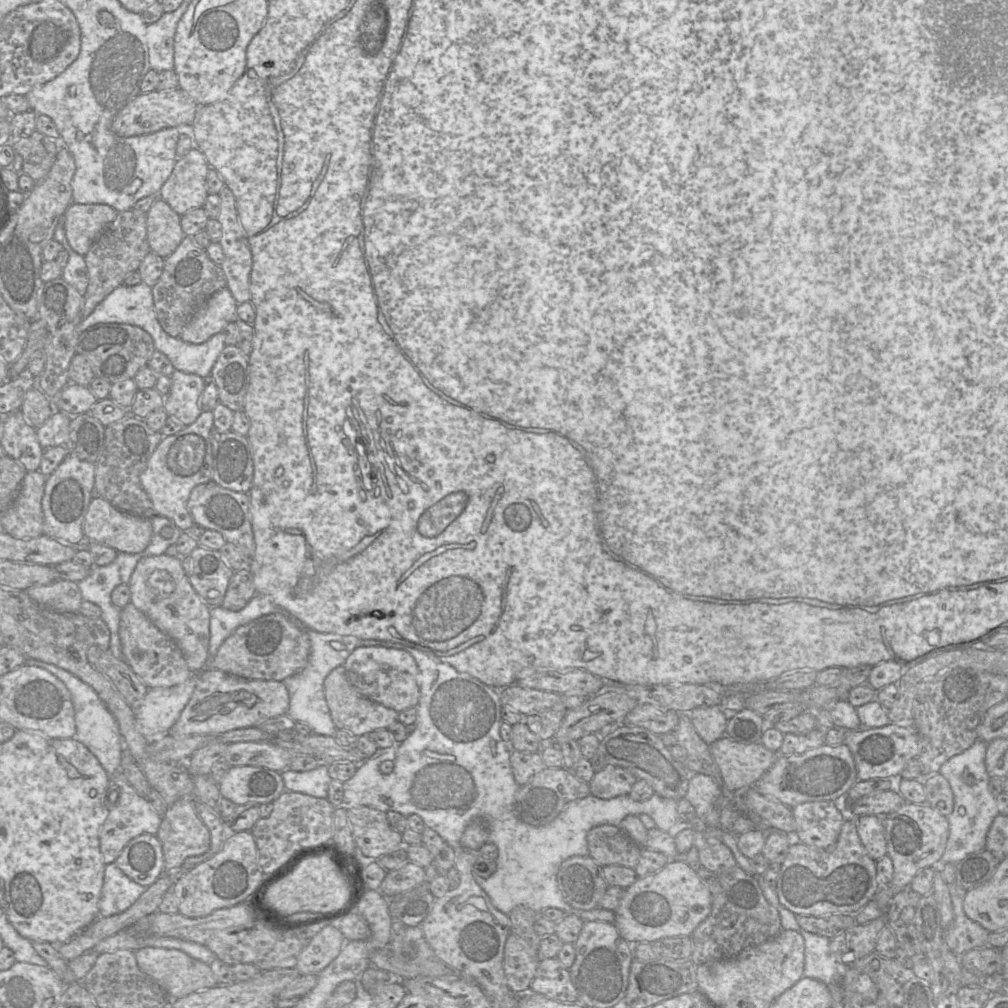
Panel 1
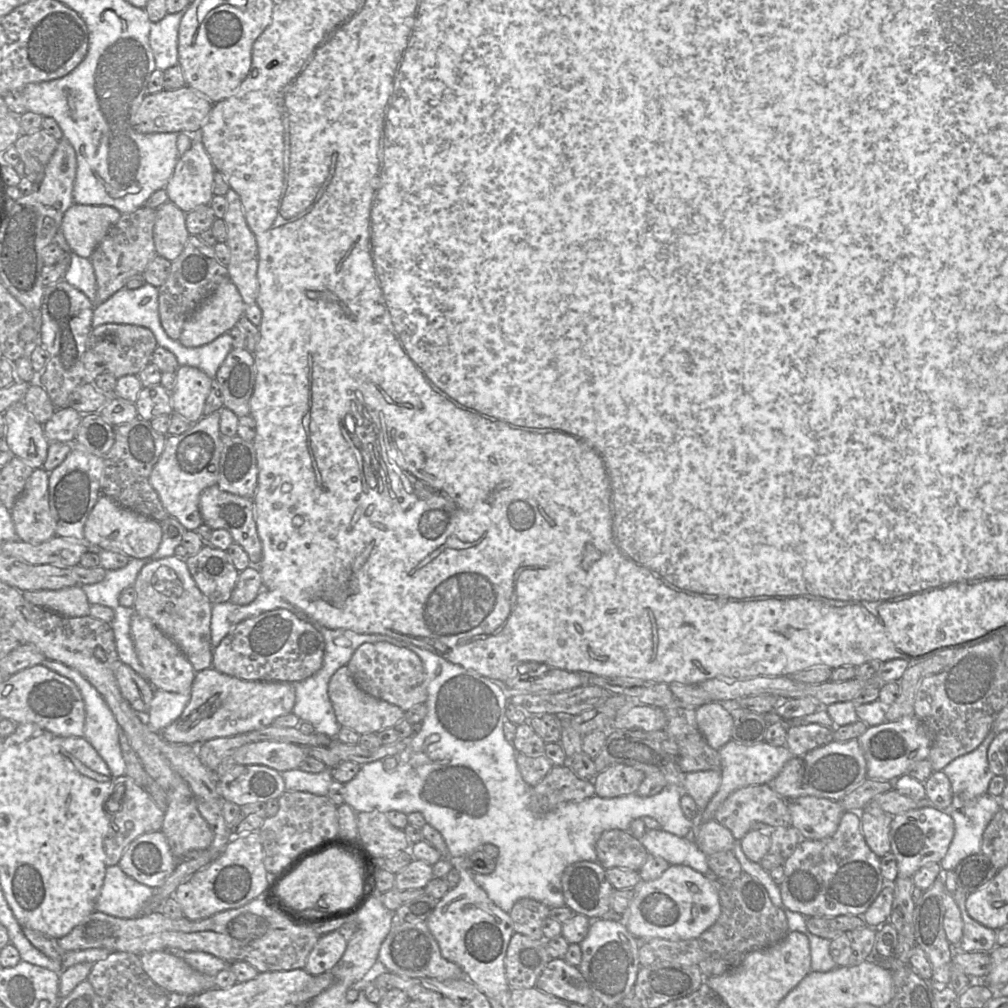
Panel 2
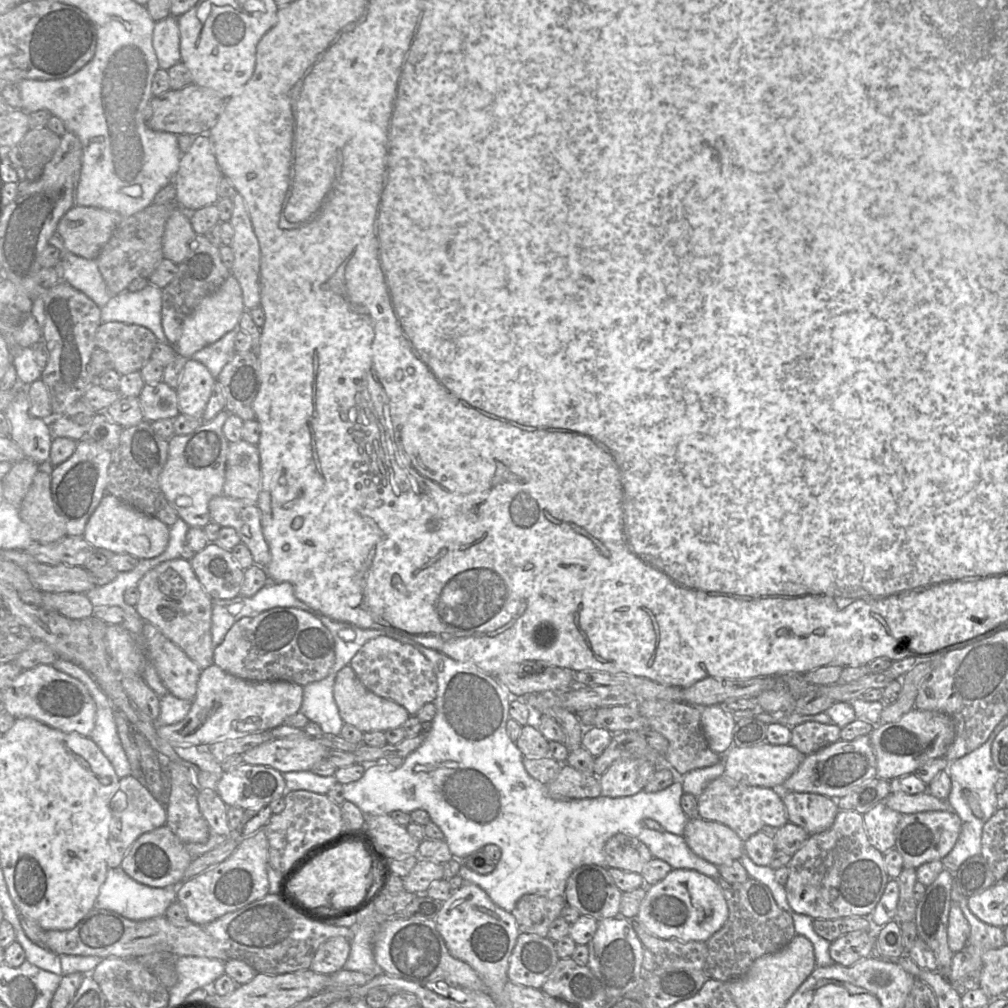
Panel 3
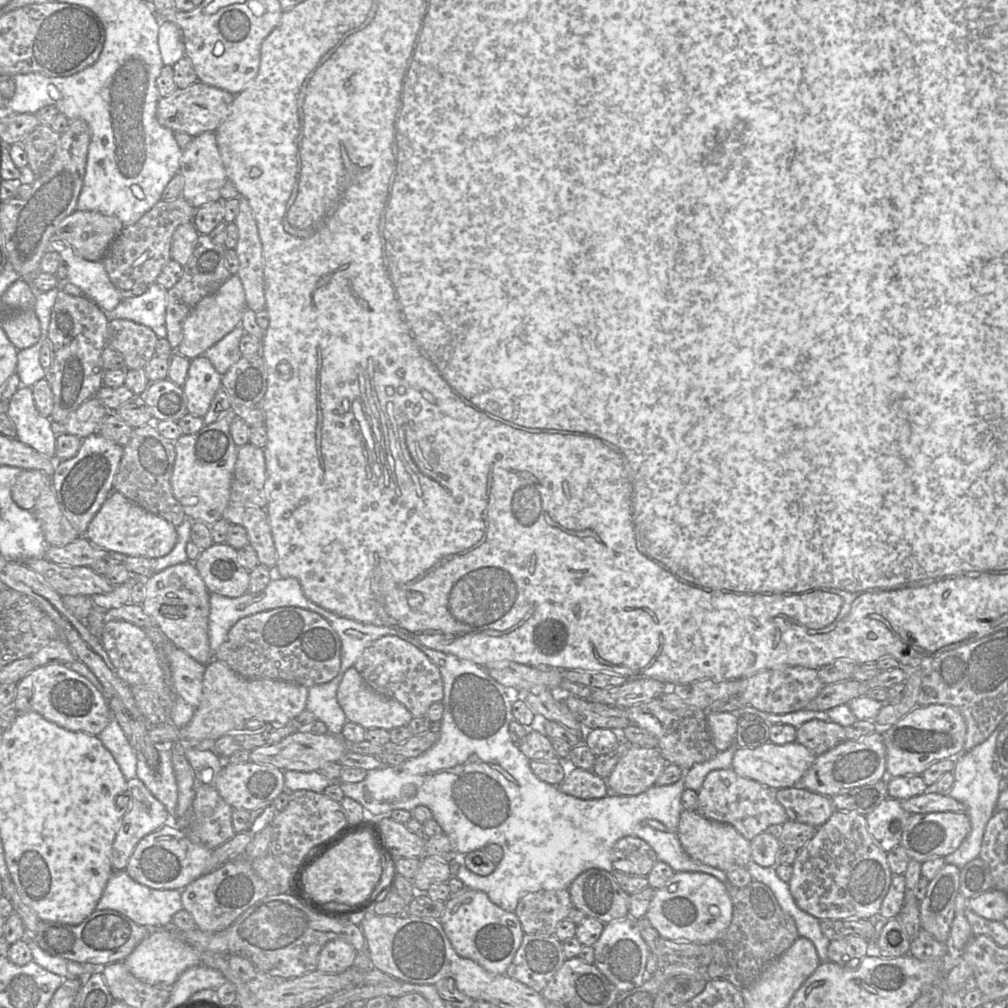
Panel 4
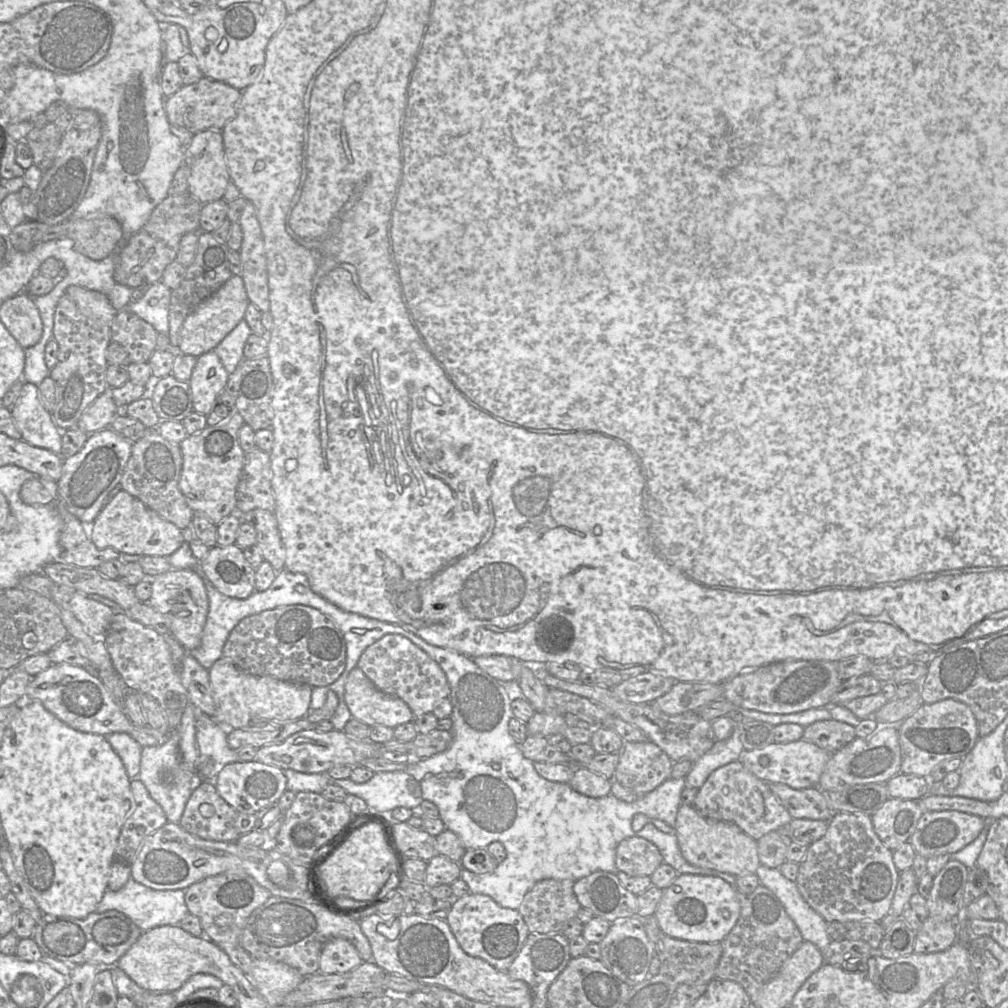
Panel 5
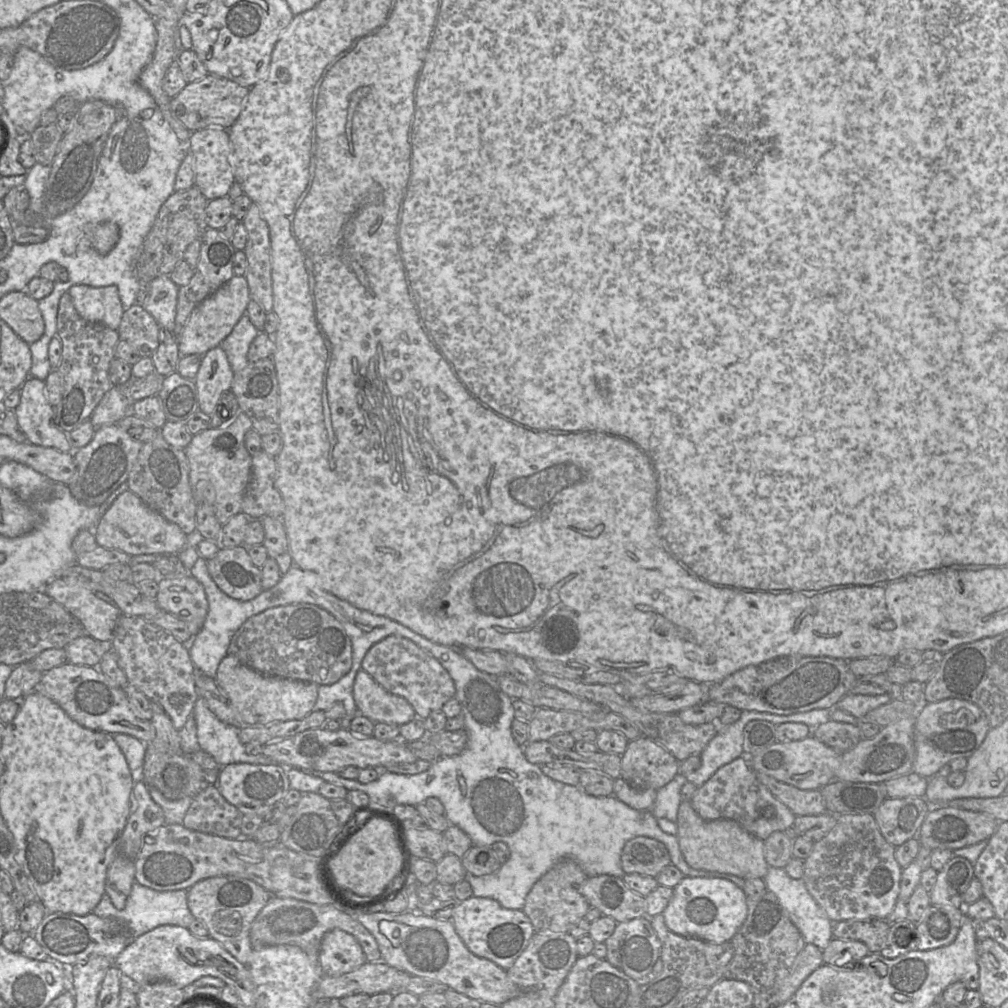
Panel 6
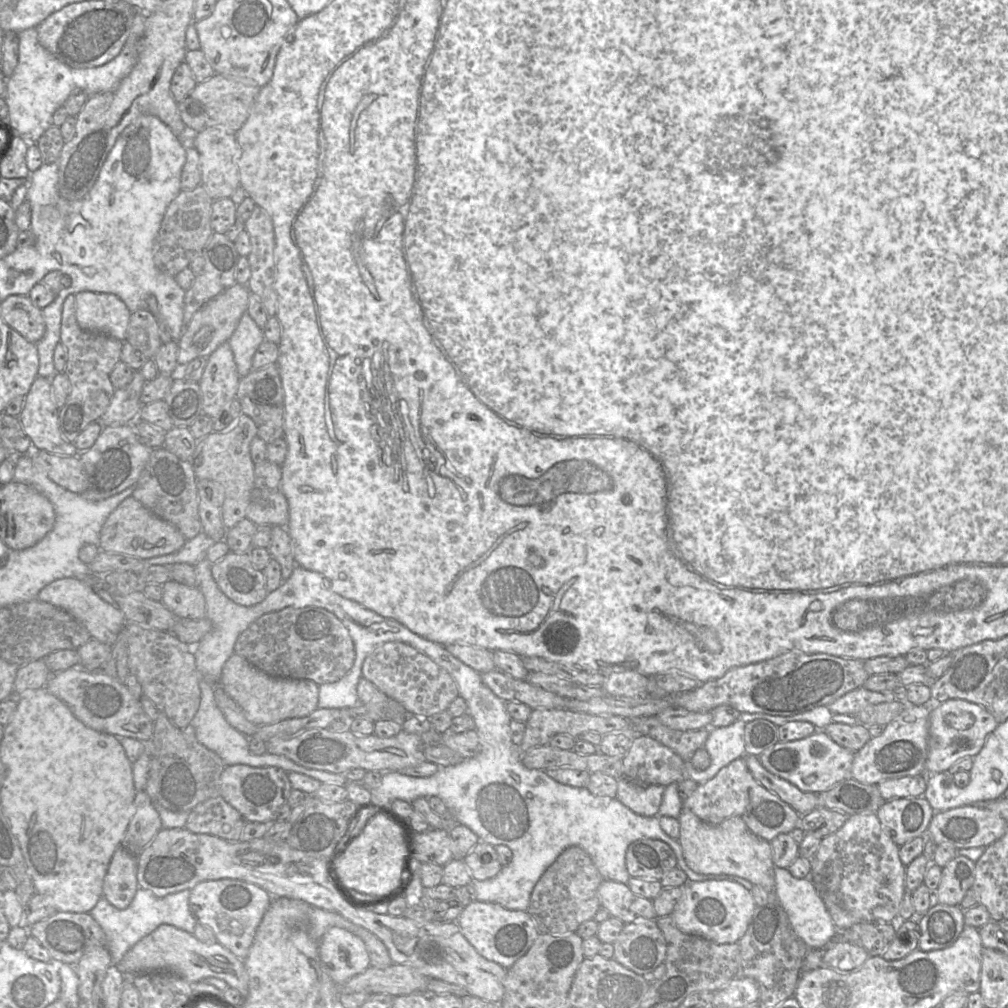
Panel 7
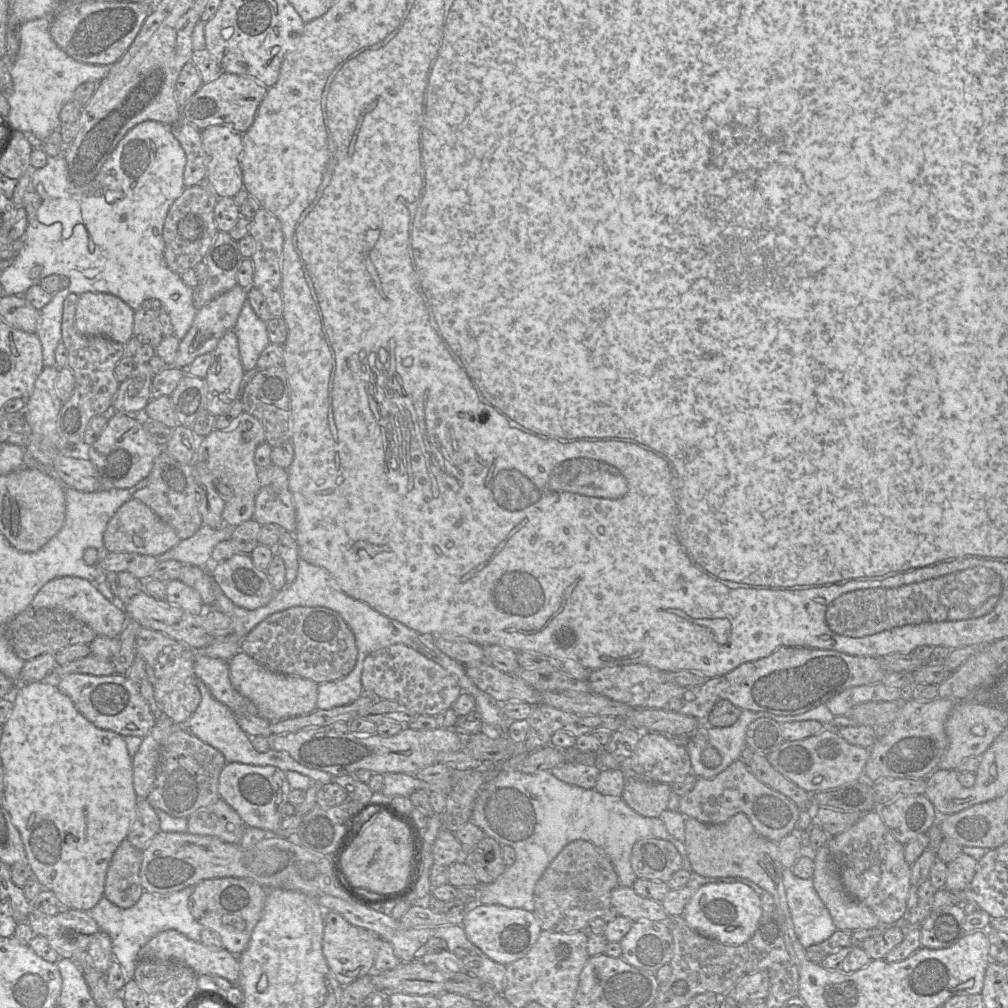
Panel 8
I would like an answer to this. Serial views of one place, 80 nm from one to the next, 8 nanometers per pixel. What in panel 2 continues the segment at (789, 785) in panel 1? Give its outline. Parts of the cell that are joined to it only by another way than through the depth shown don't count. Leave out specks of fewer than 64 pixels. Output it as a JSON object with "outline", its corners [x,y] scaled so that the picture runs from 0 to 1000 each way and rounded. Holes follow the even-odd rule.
{"outline":[[[850,733],[838,736],[824,735],[795,750],[782,754],[774,767],[761,777],[778,793],[810,790],[827,795],[834,793],[860,773],[857,747]]]}

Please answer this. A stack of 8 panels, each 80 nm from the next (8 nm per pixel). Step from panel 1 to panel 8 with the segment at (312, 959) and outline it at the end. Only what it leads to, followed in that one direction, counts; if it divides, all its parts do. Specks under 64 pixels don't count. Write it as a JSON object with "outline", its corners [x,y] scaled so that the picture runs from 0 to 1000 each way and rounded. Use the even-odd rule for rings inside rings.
{"outline":[[[331,904],[321,905],[319,943],[326,961],[339,978],[346,977],[371,963],[371,951],[378,932],[367,923],[347,917]]]}

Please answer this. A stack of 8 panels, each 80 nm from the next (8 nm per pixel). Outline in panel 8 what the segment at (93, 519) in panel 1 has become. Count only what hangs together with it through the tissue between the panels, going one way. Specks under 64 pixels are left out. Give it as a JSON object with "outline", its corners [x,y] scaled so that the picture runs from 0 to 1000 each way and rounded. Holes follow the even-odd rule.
{"outline":[[[130,494],[114,508],[106,519],[102,538],[108,548],[130,548],[158,552],[175,542],[179,538],[179,534],[174,525],[149,503]]]}

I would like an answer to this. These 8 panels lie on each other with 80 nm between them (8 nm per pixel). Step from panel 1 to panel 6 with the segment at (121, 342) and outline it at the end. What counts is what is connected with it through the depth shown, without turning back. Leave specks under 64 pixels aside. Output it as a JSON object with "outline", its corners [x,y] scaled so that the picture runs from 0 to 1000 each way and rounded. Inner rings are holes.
{"outline":[[[138,302],[123,308],[116,325],[119,337],[125,338],[140,354],[150,354],[159,339],[159,322]]]}

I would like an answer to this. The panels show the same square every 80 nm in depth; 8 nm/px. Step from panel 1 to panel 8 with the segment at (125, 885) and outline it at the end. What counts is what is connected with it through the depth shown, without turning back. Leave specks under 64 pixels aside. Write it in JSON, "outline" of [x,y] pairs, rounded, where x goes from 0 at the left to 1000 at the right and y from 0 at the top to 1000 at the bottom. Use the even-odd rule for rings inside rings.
{"outline":[[[184,880],[167,887],[142,884],[138,893],[126,902],[111,897],[101,889],[98,895],[86,904],[99,923],[110,931],[112,950],[120,957],[125,973],[132,971],[139,941],[157,926],[173,922],[188,933],[198,935],[201,920],[192,912],[188,902],[190,884],[191,880]]]}

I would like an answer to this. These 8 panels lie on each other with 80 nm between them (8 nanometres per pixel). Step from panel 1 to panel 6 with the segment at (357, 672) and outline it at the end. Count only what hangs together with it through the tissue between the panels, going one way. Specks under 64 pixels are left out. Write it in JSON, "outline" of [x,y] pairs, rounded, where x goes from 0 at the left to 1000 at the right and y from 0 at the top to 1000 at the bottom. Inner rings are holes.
{"outline":[[[388,630],[371,639],[360,653],[359,665],[364,667],[383,686],[403,693],[410,701],[413,711],[420,714],[429,706],[438,704],[439,699],[452,688],[450,676],[443,665],[411,637],[398,631]]]}

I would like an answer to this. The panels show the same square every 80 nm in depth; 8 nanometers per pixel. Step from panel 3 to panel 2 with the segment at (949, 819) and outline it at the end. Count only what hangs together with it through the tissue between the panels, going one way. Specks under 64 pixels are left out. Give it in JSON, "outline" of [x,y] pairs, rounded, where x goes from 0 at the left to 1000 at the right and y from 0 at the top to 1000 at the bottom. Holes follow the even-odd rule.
{"outline":[[[921,799],[886,810],[882,832],[888,848],[891,871],[904,871],[908,865],[922,856],[932,856],[938,848],[947,826],[947,817],[939,805]]]}

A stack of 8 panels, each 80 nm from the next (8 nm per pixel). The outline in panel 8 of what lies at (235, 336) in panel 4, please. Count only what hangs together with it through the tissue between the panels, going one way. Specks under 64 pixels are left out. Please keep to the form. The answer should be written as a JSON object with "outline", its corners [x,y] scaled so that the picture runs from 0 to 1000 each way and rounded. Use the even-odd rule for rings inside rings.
{"outline":[[[244,299],[230,327],[235,333],[240,363],[243,369],[250,367],[259,349],[268,341],[264,319],[253,312]]]}

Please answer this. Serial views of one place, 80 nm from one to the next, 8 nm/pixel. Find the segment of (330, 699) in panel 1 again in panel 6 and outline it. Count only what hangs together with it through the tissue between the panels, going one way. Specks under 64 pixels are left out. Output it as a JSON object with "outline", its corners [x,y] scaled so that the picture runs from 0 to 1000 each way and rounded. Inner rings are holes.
{"outline":[[[359,664],[353,669],[350,690],[355,708],[371,717],[398,720],[413,711],[410,701],[403,693],[383,686]]]}

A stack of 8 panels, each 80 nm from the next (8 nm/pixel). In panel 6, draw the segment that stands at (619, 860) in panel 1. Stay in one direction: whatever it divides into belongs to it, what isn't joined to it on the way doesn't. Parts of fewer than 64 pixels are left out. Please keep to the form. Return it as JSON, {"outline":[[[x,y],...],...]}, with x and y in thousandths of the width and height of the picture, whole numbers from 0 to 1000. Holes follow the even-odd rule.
{"outline":[[[633,829],[625,832],[616,845],[616,859],[621,867],[651,870],[665,857],[662,840],[649,831]]]}

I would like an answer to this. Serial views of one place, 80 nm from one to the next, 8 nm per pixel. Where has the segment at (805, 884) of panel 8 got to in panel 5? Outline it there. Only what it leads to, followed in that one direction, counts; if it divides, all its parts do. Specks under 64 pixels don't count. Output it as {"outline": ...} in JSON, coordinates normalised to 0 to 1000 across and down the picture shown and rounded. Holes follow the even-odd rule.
{"outline":[[[756,857],[749,867],[754,877],[764,882],[774,893],[797,932],[809,937],[814,944],[818,943],[824,935],[820,914],[799,894],[790,874],[781,872],[773,861],[763,861]]]}

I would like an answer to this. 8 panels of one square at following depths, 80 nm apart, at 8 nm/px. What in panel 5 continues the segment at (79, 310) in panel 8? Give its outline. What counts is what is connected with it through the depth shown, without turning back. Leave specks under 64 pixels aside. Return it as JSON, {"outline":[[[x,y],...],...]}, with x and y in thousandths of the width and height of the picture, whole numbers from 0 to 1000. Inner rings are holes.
{"outline":[[[69,283],[64,291],[74,300],[81,312],[91,316],[110,320],[117,310],[112,306],[107,295],[100,290]]]}

